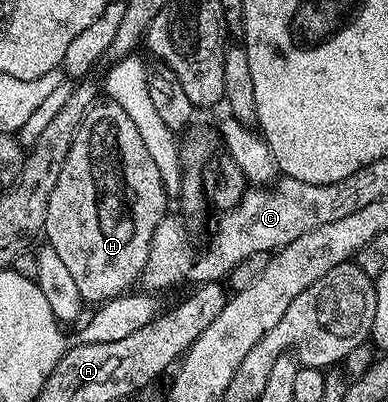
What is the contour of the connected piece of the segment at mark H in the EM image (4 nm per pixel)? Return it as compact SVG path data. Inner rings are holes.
M109 101L95 102L74 135L64 169L60 169L56 189L52 189L52 197L48 197L44 228L45 242L56 249L60 261L64 261L64 265L72 272L83 304L106 303L117 295L127 294L135 286L133 283L137 284L141 280L152 245L152 235L156 233L156 225L160 225L162 216L167 214L166 206L168 200L160 181L160 169L156 169L136 125L132 125L132 117L128 117L120 105Z

